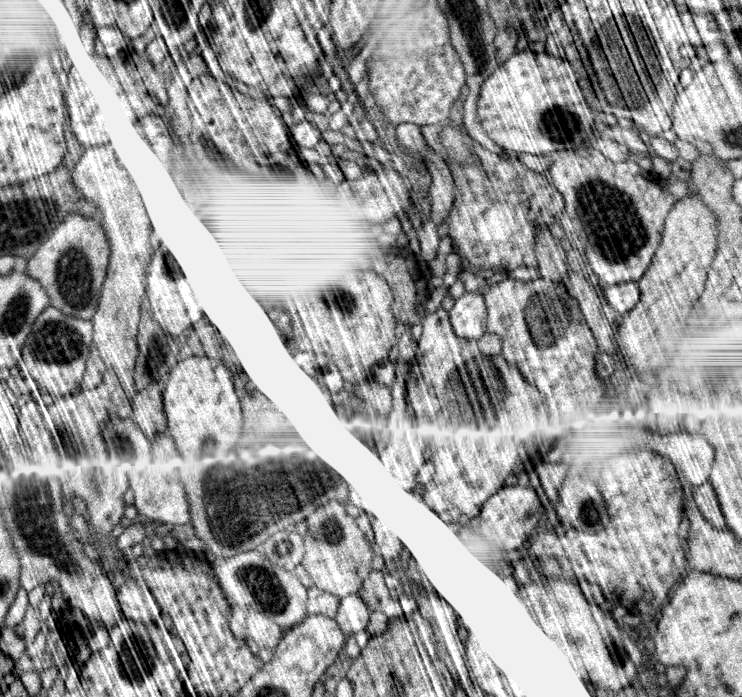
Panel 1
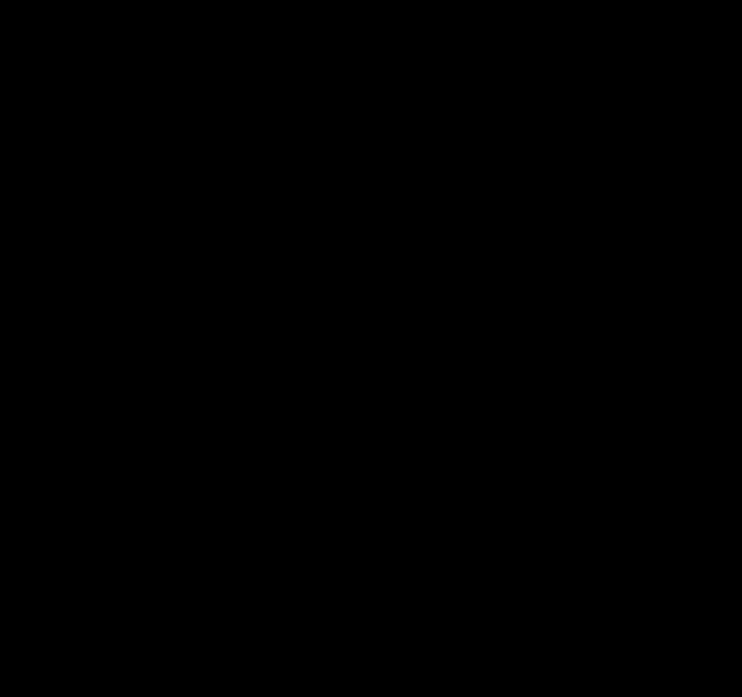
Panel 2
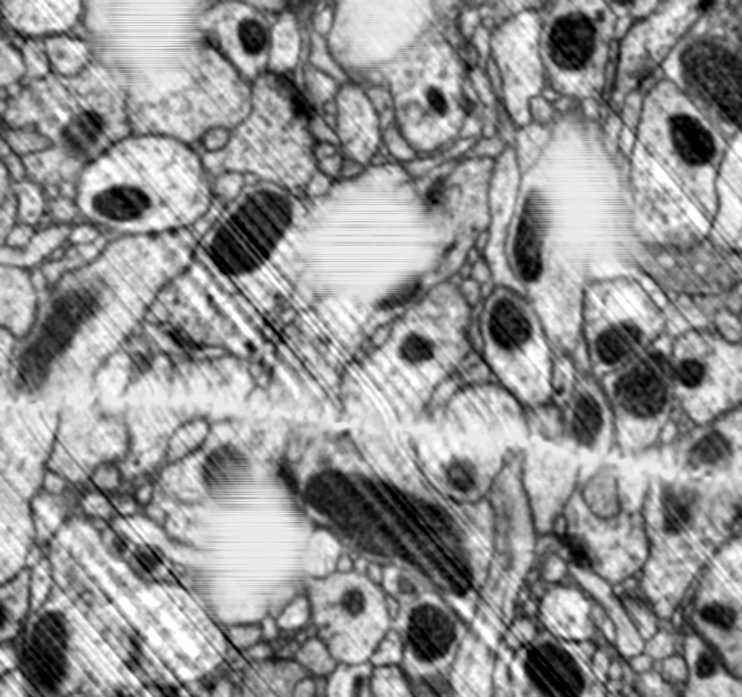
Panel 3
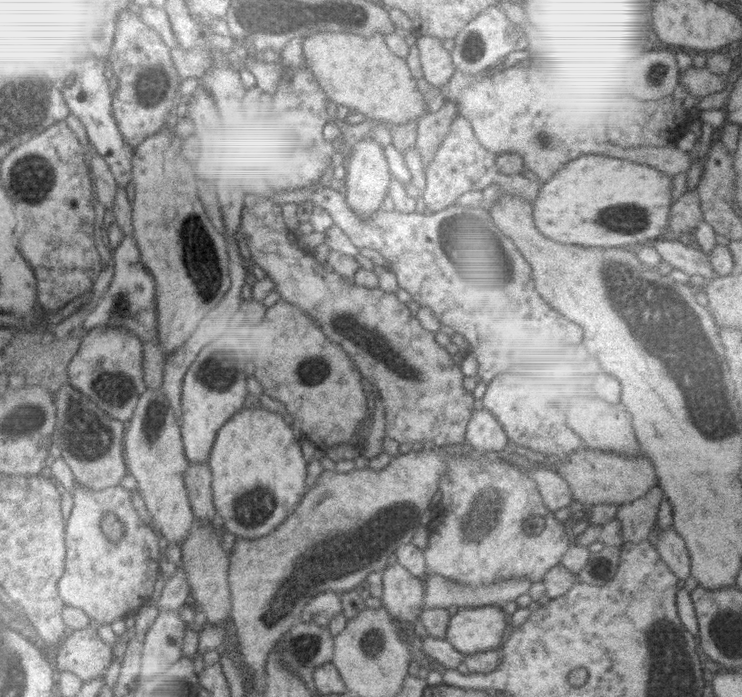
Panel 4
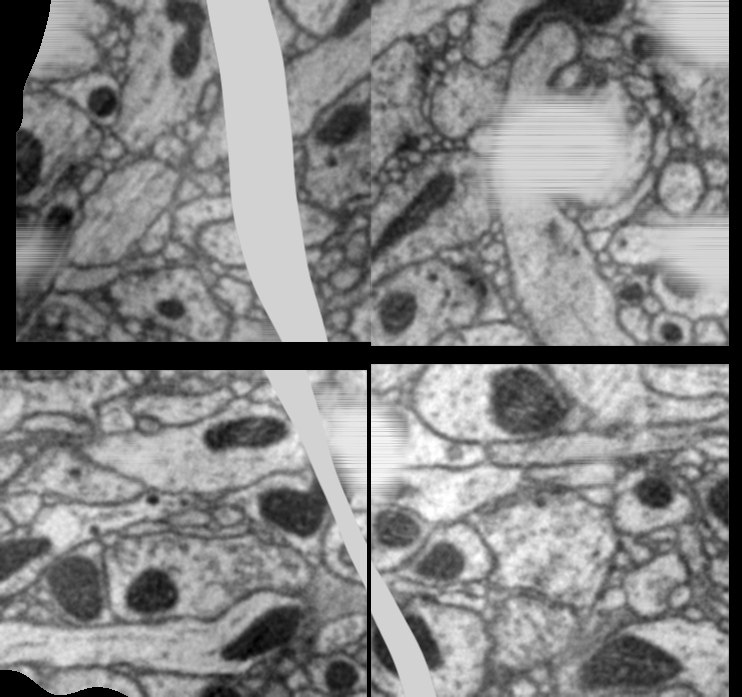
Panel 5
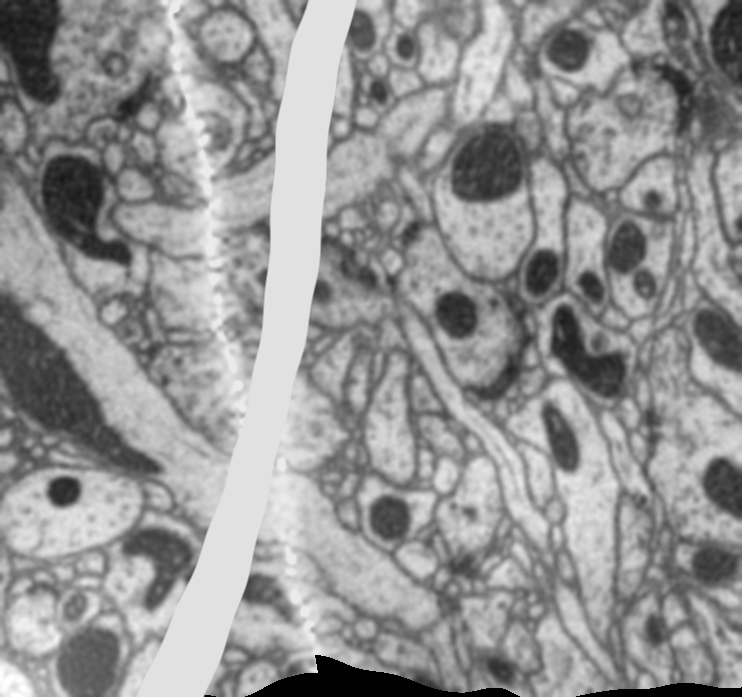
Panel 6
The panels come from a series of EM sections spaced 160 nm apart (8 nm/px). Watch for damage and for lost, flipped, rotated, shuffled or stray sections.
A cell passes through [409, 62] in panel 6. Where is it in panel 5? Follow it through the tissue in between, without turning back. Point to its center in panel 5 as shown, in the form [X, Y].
[670, 330]

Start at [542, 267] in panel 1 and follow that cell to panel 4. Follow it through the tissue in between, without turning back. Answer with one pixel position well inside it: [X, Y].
[604, 427]

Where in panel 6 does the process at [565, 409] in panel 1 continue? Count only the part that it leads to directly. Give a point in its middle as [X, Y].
[186, 295]

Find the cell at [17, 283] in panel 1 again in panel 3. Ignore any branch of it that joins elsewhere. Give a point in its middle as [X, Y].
[709, 375]

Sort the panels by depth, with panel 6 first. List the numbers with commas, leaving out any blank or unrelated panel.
6, 5, 4, 3, 1

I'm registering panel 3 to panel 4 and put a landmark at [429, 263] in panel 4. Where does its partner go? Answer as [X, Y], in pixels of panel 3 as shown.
[299, 240]

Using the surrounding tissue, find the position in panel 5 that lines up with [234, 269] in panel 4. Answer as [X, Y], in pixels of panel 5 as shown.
[265, 405]

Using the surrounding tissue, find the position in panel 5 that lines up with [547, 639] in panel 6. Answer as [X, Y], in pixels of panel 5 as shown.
[28, 387]

